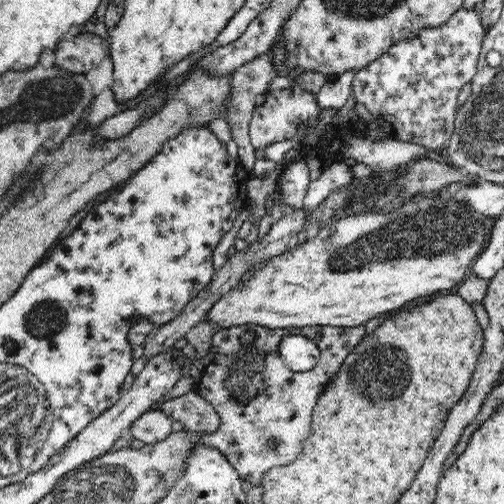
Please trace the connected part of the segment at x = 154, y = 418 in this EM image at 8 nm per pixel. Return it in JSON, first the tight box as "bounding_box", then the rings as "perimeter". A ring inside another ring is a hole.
{"bounding_box":[130,406,175,445],"perimeter":[[[159,406],[134,420],[130,426],[130,435],[147,445],[164,440],[174,430],[175,422]]]}

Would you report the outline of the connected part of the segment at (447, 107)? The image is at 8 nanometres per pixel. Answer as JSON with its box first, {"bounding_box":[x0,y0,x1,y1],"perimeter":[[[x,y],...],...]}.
{"bounding_box":[352,7,486,150],"perimeter":[[[464,7],[459,8],[443,25],[421,28],[413,37],[399,40],[378,60],[358,70],[352,82],[356,102],[364,104],[364,108],[393,139],[431,150],[441,148],[451,139],[456,102],[462,86],[471,83],[477,74],[481,44],[486,33],[480,15],[474,9]]]}

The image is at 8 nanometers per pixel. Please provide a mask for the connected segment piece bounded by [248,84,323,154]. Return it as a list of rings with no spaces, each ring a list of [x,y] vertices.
[[[291,84],[286,90],[274,90],[266,94],[266,100],[262,106],[255,108],[252,121],[250,122],[250,140],[251,143],[261,154],[266,150],[266,146],[274,144],[274,142],[282,142],[284,140],[294,140],[298,136],[298,128],[301,123],[308,123],[308,130],[314,128],[320,114],[323,110],[318,105],[316,94],[306,92],[300,86]]]

